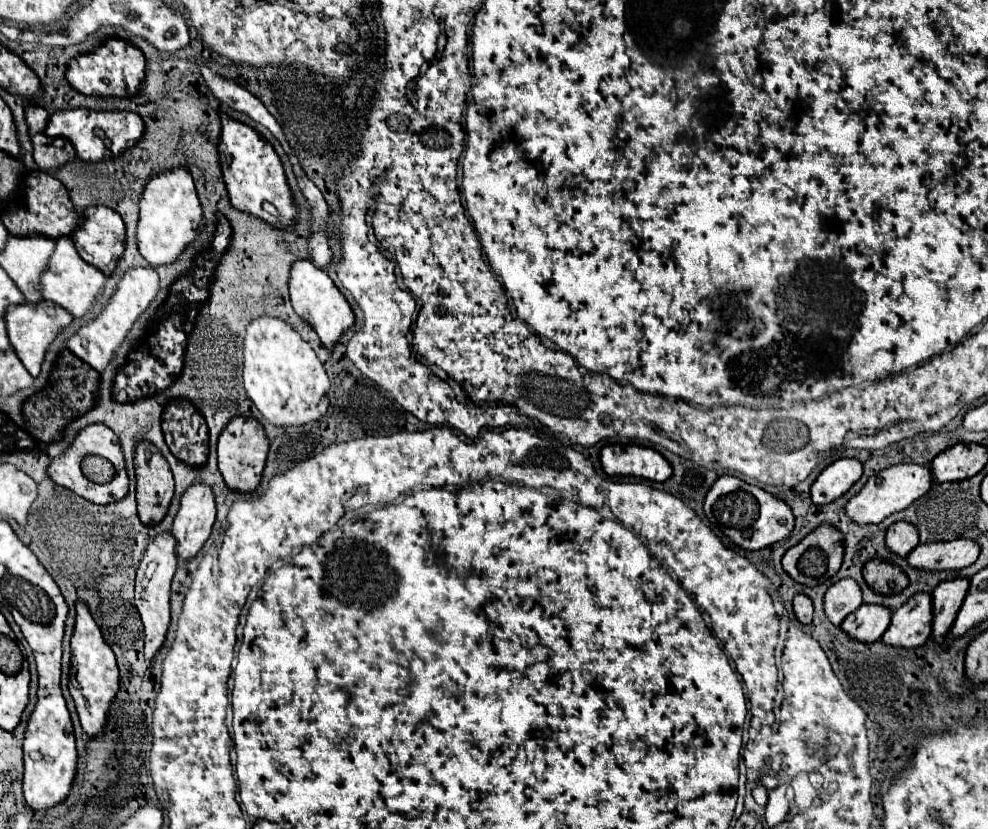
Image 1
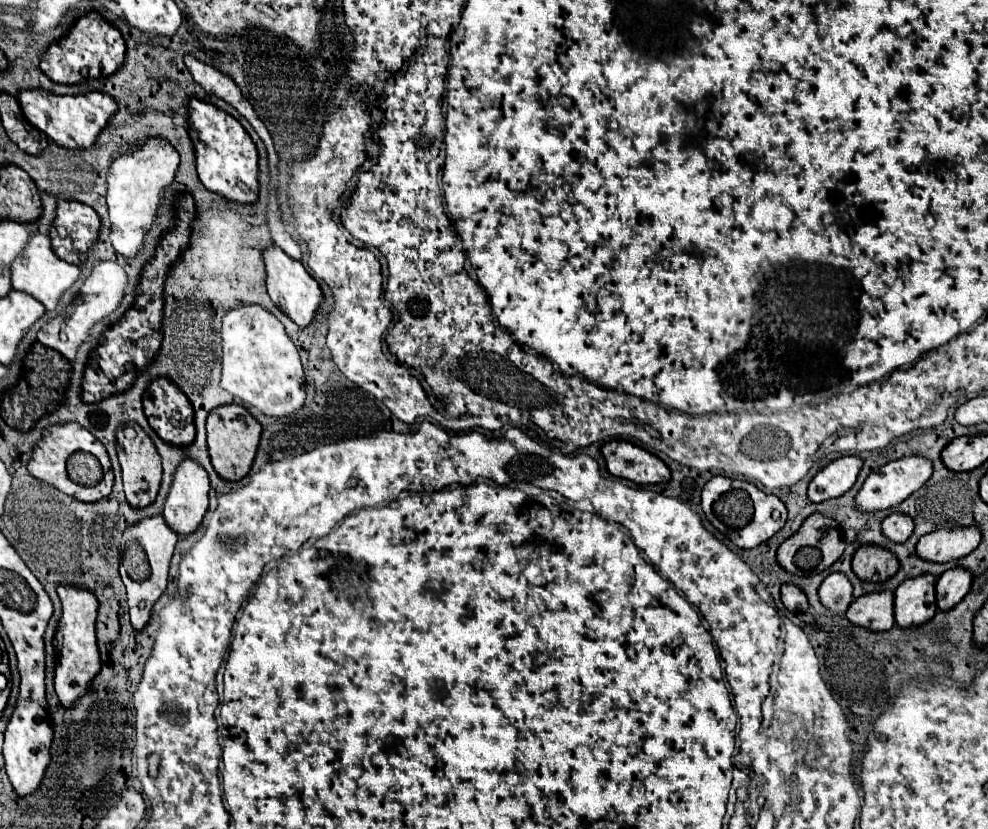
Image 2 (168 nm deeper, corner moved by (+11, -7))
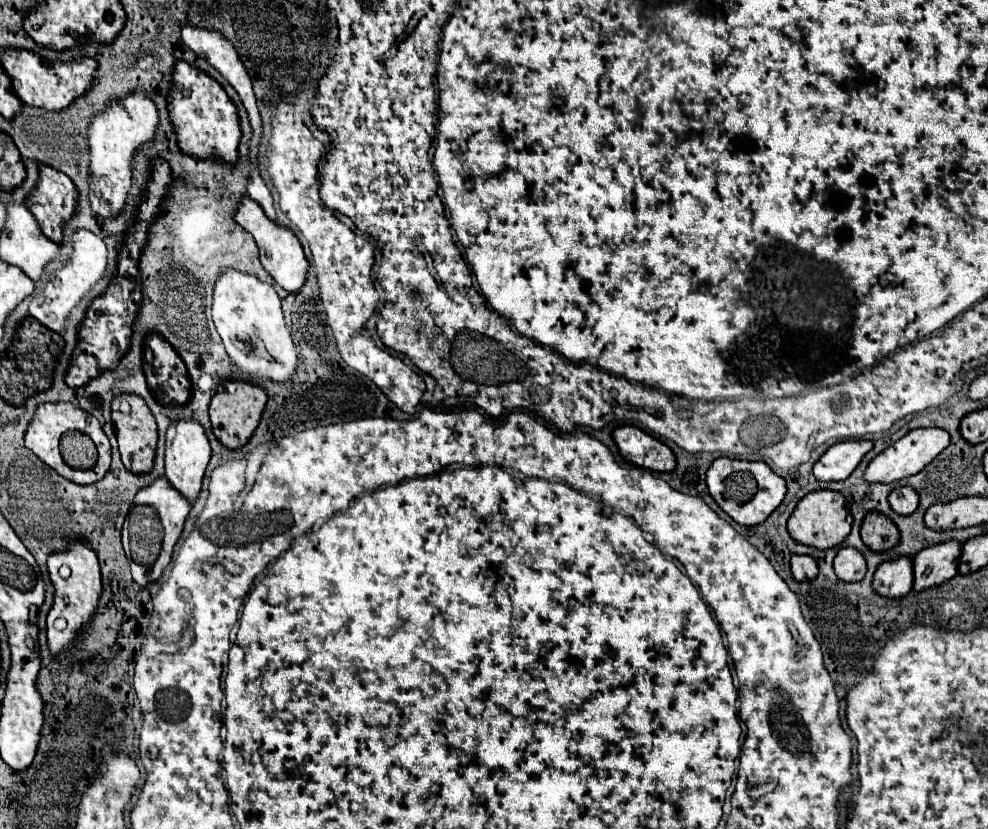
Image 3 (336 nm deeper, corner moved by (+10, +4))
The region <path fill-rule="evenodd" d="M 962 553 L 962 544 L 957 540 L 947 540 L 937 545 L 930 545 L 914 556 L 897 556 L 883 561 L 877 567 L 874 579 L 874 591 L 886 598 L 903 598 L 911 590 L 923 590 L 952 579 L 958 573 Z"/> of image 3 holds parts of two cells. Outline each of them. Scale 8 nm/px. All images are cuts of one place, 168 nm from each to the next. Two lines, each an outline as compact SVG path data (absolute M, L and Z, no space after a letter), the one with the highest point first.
M947 540L930 545L912 556L914 566L913 590L923 590L952 579L958 573L962 544Z
M906 555L883 561L872 581L874 591L886 598L903 598L913 590L913 582L913 558Z

